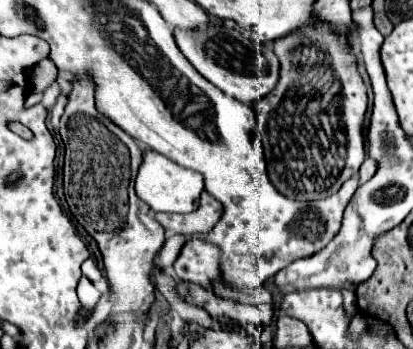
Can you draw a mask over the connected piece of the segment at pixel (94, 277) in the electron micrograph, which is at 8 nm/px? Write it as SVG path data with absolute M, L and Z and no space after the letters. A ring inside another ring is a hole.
M89 257L89 259L81 265L81 269L83 269L83 275L85 275L91 283L97 283L97 281L101 279L101 271L95 267L95 259L93 259L93 257Z

